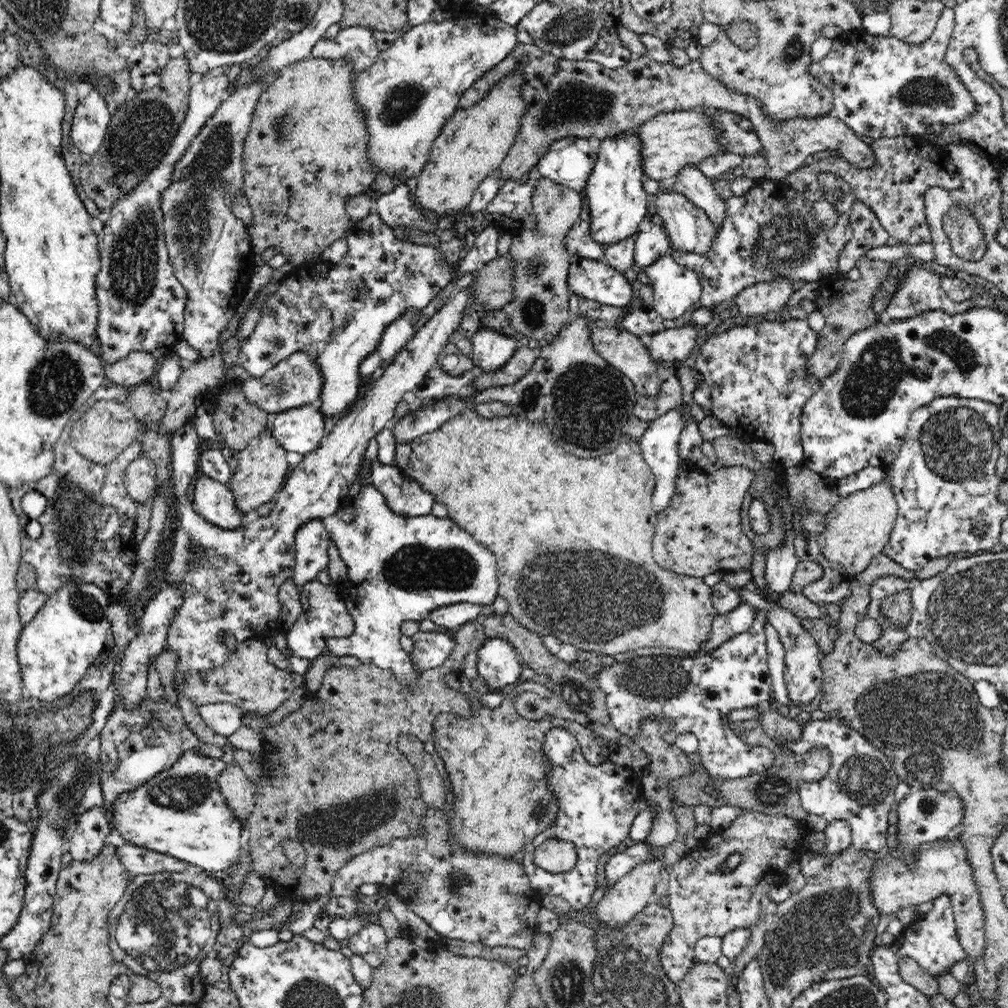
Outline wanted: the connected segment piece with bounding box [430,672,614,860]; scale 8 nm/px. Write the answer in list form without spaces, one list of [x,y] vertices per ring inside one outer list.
[[[448,673],[444,680],[453,689],[464,693],[470,699],[473,716],[462,719],[452,714],[441,713],[435,717],[430,741],[435,750],[445,763],[450,784],[452,784],[455,802],[451,813],[450,831],[456,843],[460,843],[462,849],[476,853],[492,853],[504,858],[512,858],[515,852],[520,852],[525,844],[528,844],[536,835],[544,832],[556,822],[558,814],[558,801],[556,795],[548,790],[548,767],[542,748],[548,740],[548,736],[557,728],[568,730],[579,742],[582,754],[591,764],[602,764],[609,760],[610,753],[614,750],[612,742],[602,739],[598,734],[573,721],[565,721],[562,718],[546,715],[542,720],[526,720],[522,718],[514,707],[516,698],[522,692],[536,692],[542,698],[548,700],[552,689],[534,681],[516,683],[504,691],[504,702],[500,706],[484,707],[480,703],[481,688],[472,680],[460,673]]]

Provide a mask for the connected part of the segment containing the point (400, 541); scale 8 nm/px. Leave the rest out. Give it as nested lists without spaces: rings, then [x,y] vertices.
[[[371,484],[343,503],[336,514],[323,518],[323,523],[330,540],[338,547],[340,558],[346,563],[348,584],[356,588],[356,600],[345,601],[346,609],[353,617],[355,632],[344,638],[330,639],[327,650],[337,658],[356,656],[360,663],[391,670],[405,686],[416,686],[420,673],[416,672],[411,656],[400,644],[400,628],[404,622],[427,620],[434,610],[460,602],[487,606],[499,595],[498,563],[488,547],[476,542],[448,517],[438,518],[432,513],[407,517],[392,511],[384,495]]]

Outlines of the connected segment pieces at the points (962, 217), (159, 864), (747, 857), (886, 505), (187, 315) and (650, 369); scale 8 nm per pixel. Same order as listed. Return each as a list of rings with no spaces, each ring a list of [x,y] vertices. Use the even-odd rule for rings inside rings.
[[[952,206],[943,216],[944,231],[950,240],[952,251],[966,261],[979,261],[985,255],[987,245],[977,218],[967,208]]]
[[[125,842],[118,847],[116,855],[133,878],[140,875],[151,875],[153,872],[184,872],[189,866],[188,863],[177,860],[173,856],[160,854],[130,842]]]
[[[744,809],[725,828],[715,828],[709,836],[698,840],[698,846],[669,870],[669,909],[673,916],[672,930],[665,936],[659,959],[667,977],[679,983],[695,963],[694,944],[705,936],[723,937],[736,928],[750,928],[760,916],[773,913],[775,903],[768,890],[774,885],[785,883],[787,870],[793,862],[799,862],[802,854],[810,853],[806,840],[810,830],[802,820],[782,814],[764,814]]]
[[[887,470],[885,479],[870,488],[841,497],[832,510],[824,513],[826,528],[816,536],[826,560],[836,562],[851,576],[860,574],[888,542],[898,516],[897,502],[890,485]]]
[[[246,63],[236,74],[233,84],[235,89],[229,97],[218,105],[216,114],[204,123],[195,140],[190,142],[187,151],[176,162],[172,172],[170,186],[161,192],[161,211],[164,225],[164,239],[176,278],[186,289],[184,309],[183,339],[199,352],[199,360],[214,354],[219,344],[220,334],[228,328],[228,322],[236,314],[236,308],[246,294],[250,274],[255,269],[254,251],[252,251],[250,234],[247,226],[232,213],[232,200],[236,194],[244,192],[244,142],[250,131],[253,115],[256,111],[260,94],[268,84],[278,78],[278,73],[270,73],[257,83],[248,83],[250,72],[256,63]]]
[[[595,321],[589,322],[589,332],[592,346],[596,349],[596,352],[604,360],[607,360],[610,366],[623,372],[624,376],[632,381],[636,392],[640,396],[653,397],[661,391],[662,382],[660,382],[656,375],[658,374],[659,364],[652,359],[652,355],[648,352],[648,347],[640,341],[639,336],[628,332],[625,328],[617,328],[615,326],[600,328],[596,325]]]

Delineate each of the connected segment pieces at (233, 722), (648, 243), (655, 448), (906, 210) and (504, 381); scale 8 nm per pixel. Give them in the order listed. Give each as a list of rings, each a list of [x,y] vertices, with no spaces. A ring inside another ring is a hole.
[[[230,702],[204,704],[198,706],[198,711],[204,723],[220,735],[229,736],[242,726],[244,713],[236,704]]]
[[[654,219],[654,226],[648,232],[640,231],[635,236],[634,261],[641,268],[655,264],[656,259],[668,254],[672,246],[662,223]]]
[[[678,407],[650,421],[646,432],[640,437],[640,441],[638,442],[642,456],[655,476],[652,509],[657,513],[664,510],[668,506],[670,498],[674,496],[676,474],[678,474],[679,466],[678,438],[684,428],[686,428],[686,420],[684,419],[684,415],[680,413],[680,408]]]
[[[918,137],[876,139],[871,148],[876,160],[874,168],[861,170],[854,168],[842,155],[829,156],[810,166],[802,166],[784,178],[784,182],[796,191],[812,193],[820,189],[818,174],[834,173],[837,178],[842,178],[848,183],[855,200],[872,209],[890,237],[906,245],[931,243],[932,236],[924,213],[923,194],[929,188],[942,188],[947,191],[962,188],[963,180],[953,160]]]
[[[528,346],[514,351],[508,362],[492,372],[482,372],[480,377],[470,386],[470,390],[482,391],[488,387],[507,386],[521,380],[532,368],[538,354]]]

